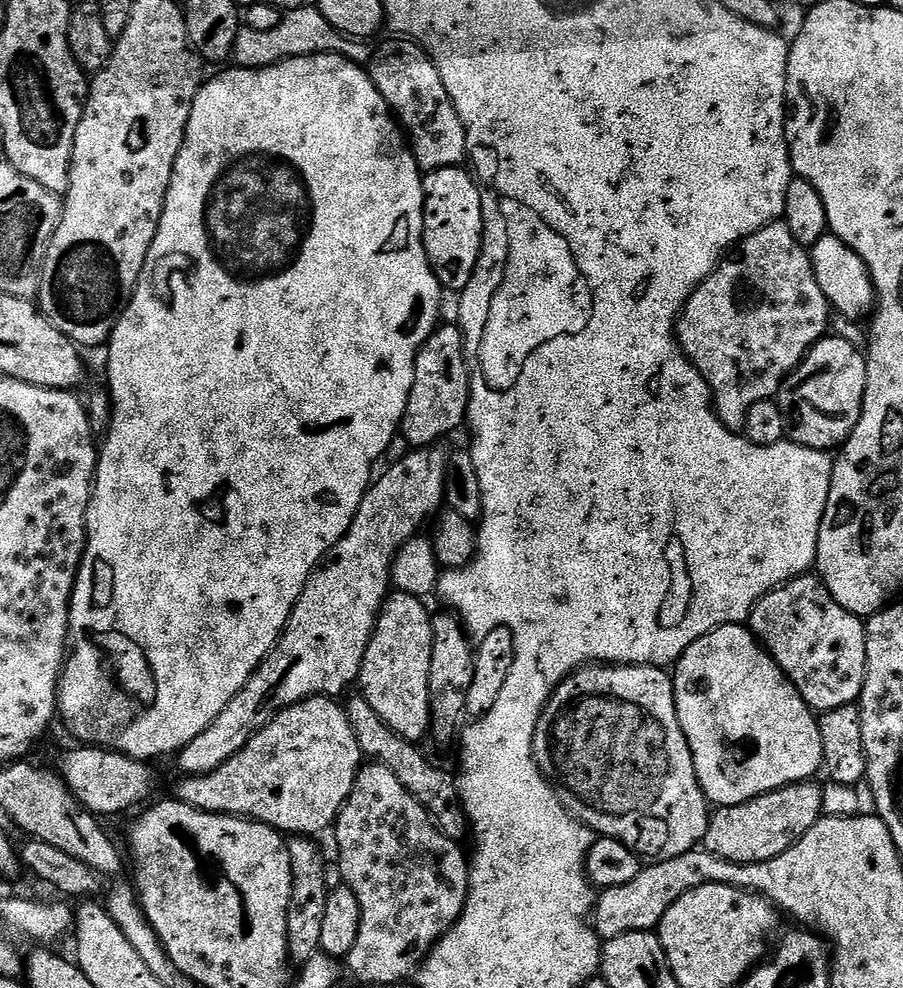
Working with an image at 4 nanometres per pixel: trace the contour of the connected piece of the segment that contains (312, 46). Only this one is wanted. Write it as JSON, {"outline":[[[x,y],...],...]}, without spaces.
{"outline":[[[301,6],[293,8],[281,19],[270,34],[258,34],[258,30],[244,28],[236,39],[236,45],[232,51],[232,60],[242,68],[268,68],[272,64],[280,64],[295,56],[312,56],[316,52],[336,52],[348,60],[353,60],[361,66],[367,65],[371,60],[373,49],[367,48],[365,41],[336,32],[330,22],[315,6]]]}

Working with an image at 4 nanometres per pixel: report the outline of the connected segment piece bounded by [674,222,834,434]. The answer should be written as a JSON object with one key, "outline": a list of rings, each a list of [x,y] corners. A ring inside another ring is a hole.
{"outline":[[[777,222],[747,236],[731,255],[721,259],[685,302],[674,335],[688,361],[708,384],[717,418],[731,432],[740,434],[746,426],[750,406],[773,399],[785,387],[788,375],[803,362],[804,355],[829,335],[833,316],[826,294],[818,286],[818,278],[814,278],[809,249],[796,241],[784,223]]]}

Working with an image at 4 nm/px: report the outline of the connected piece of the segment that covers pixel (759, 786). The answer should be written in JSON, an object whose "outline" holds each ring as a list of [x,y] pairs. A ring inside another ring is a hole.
{"outline":[[[727,624],[726,626],[718,626],[714,630],[710,630],[710,634],[698,638],[698,642],[694,642],[694,646],[687,648],[680,655],[680,659],[676,661],[672,685],[676,691],[678,722],[682,726],[682,734],[686,734],[686,742],[692,751],[694,770],[698,774],[700,788],[713,805],[729,808],[730,806],[745,804],[747,800],[753,800],[767,792],[784,788],[787,784],[802,784],[811,781],[815,777],[812,775],[816,771],[819,773],[823,769],[824,751],[822,750],[819,719],[814,715],[812,709],[808,707],[808,704],[802,698],[802,694],[798,694],[798,690],[793,686],[792,681],[788,679],[788,675],[778,667],[776,659],[757,640],[755,634],[752,633],[751,627],[744,624]]]}

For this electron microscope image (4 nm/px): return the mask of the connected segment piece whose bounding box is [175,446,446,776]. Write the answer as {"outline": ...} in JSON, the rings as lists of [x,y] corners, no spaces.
{"outline":[[[429,446],[410,451],[397,464],[388,464],[385,472],[373,479],[368,493],[362,498],[362,506],[358,506],[358,514],[354,514],[354,522],[350,522],[350,530],[320,561],[320,565],[310,574],[298,602],[288,619],[288,627],[284,635],[272,649],[272,653],[258,666],[258,670],[242,686],[234,698],[230,698],[226,710],[214,718],[214,722],[194,742],[180,749],[175,757],[176,764],[184,776],[204,776],[208,772],[218,770],[238,750],[254,738],[256,732],[262,731],[273,718],[284,708],[294,706],[311,696],[327,696],[340,698],[360,679],[362,662],[366,658],[366,646],[376,628],[376,619],[392,588],[392,563],[396,551],[406,541],[421,531],[424,519],[435,517],[444,504],[444,470],[446,452],[440,446]]]}

